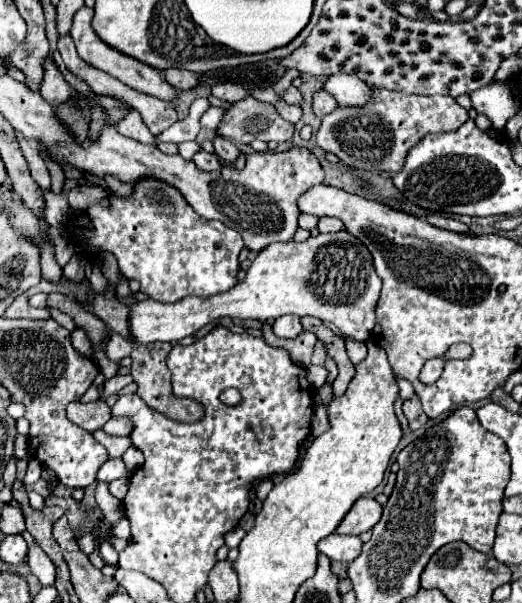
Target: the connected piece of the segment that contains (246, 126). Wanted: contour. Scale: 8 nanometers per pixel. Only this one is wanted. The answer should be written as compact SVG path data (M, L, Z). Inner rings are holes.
M246 97L224 109L216 133L236 143L252 143L254 139L284 143L290 141L294 125L284 121L274 105Z

